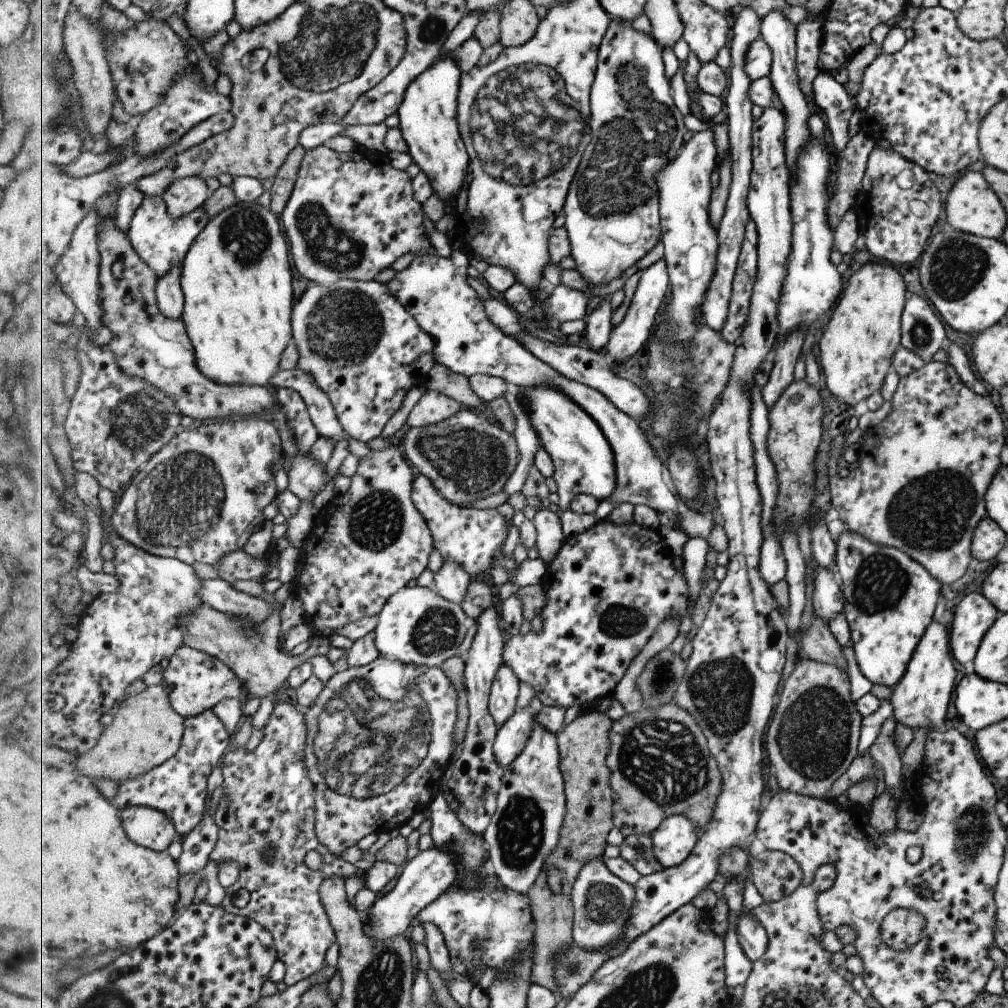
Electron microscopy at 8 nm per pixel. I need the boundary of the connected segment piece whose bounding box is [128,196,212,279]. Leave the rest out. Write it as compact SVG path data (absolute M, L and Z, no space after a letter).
M146 196L131 222L128 237L135 251L138 252L142 260L145 260L155 270L158 278L165 278L167 272L173 270L173 266L182 266L191 246L195 244L195 240L203 233L211 220L212 217L207 213L205 205L197 208L195 212L175 220L169 214L162 196L155 198Z

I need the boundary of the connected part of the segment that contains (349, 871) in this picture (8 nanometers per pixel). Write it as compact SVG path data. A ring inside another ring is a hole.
M281 698L275 704L274 712L266 727L262 728L263 738L251 753L245 747L229 746L221 769L223 774L224 794L231 800L227 808L225 822L220 828L215 850L210 854L211 860L219 864L223 861L233 861L240 866L240 877L235 884L224 889L225 896L222 906L226 911L250 918L266 927L275 939L278 958L286 966L284 982L287 987L293 986L319 972L326 965L325 954L336 942L337 935L330 922L327 908L323 904L323 882L333 876L341 876L346 880L355 874L363 874L367 882L367 872L346 862L340 856L333 856L327 846L319 842L316 833L317 810L315 810L315 782L307 776L305 766L307 744L307 724L305 724L305 709L297 702ZM309 850L316 850L322 858L321 867L311 870L305 865L305 856ZM239 890L248 890L250 900L242 909L235 908L231 898Z

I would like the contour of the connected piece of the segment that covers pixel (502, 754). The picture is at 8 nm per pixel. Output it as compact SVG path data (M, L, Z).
M526 711L515 712L498 730L494 750L503 768L507 769L507 766L513 764L519 754L527 748L535 726L535 717L536 712L534 714Z

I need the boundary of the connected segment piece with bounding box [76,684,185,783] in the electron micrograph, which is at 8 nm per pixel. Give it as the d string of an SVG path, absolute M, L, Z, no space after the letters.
M161 684L147 686L136 695L126 696L114 709L113 722L107 726L93 750L76 762L78 771L94 781L108 778L117 782L137 778L161 766L181 748L185 717L172 705L168 690Z

